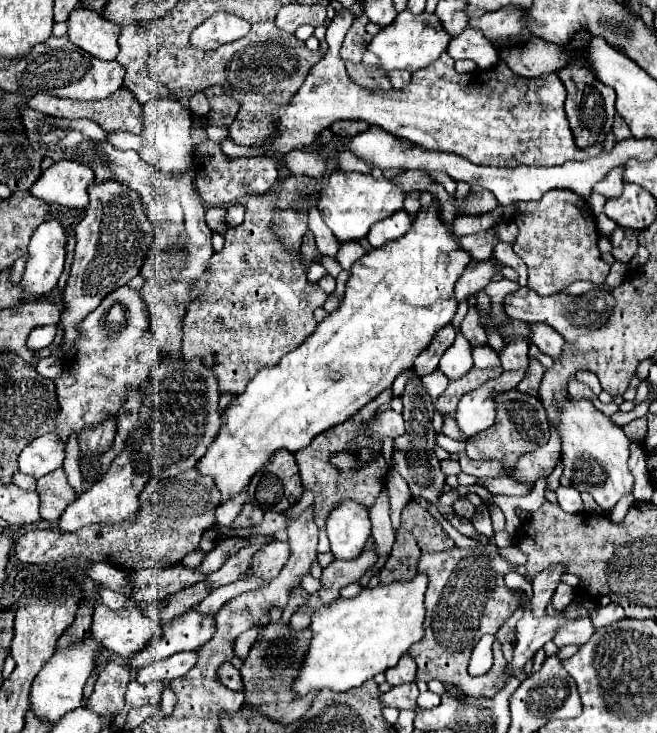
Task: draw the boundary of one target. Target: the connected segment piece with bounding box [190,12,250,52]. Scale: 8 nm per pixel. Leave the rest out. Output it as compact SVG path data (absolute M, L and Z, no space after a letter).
M214 14L208 20L204 20L190 36L190 44L202 52L214 52L218 46L224 46L228 42L234 42L238 38L244 38L248 34L248 24L232 24L228 14Z

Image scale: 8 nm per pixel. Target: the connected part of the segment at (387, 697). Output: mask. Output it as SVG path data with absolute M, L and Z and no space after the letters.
M408 682L394 686L390 692L382 694L382 704L398 710L412 710L416 708L416 698L418 698L418 686L416 682Z

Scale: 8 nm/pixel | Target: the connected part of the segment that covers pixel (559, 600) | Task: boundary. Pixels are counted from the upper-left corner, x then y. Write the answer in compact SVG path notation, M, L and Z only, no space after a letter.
M560 582L556 588L556 594L552 598L552 604L554 604L554 608L566 608L566 602L572 602L572 598L574 598L574 588Z

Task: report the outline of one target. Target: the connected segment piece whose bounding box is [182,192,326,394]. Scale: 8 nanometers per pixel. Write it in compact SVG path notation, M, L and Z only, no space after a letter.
M266 192L266 194L260 194L260 196L250 196L246 200L246 218L240 226L232 228L232 230L226 230L224 232L224 248L220 252L214 252L212 258L210 258L210 286L206 286L206 290L202 292L202 298L196 298L188 310L186 310L186 316L184 316L184 340L182 340L182 356L184 358L202 358L206 362L206 366L216 374L218 378L218 384L220 384L220 392L244 392L248 382L266 366L276 366L280 362L280 358L288 352L292 352L296 346L300 346L316 328L316 320L314 320L314 310L318 306L322 306L326 302L326 294L316 286L316 284L310 284L306 280L306 272L300 264L300 254L290 254L288 250L282 248L282 242L270 232L268 224L270 224L270 216L274 216L276 212L280 212L276 208L276 192Z

